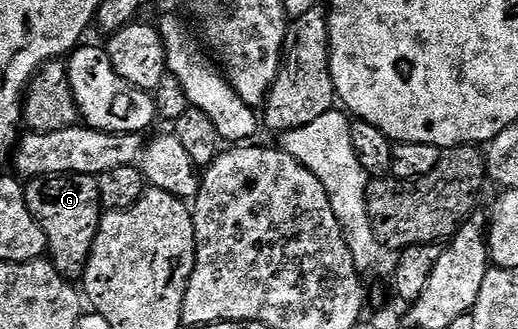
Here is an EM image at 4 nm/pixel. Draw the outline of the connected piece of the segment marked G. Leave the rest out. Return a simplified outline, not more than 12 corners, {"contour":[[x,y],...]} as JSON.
{"contour":[[97,178],[24,186],[50,263],[82,280],[101,218]]}

